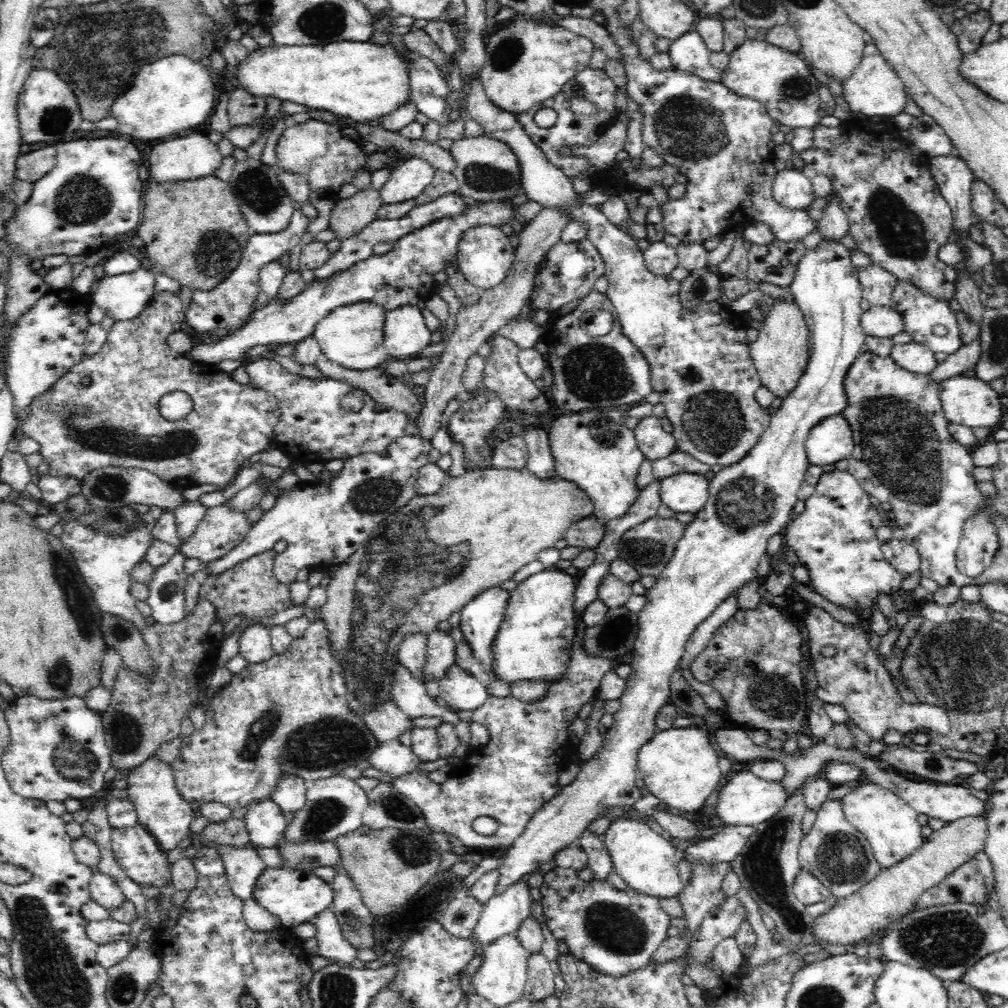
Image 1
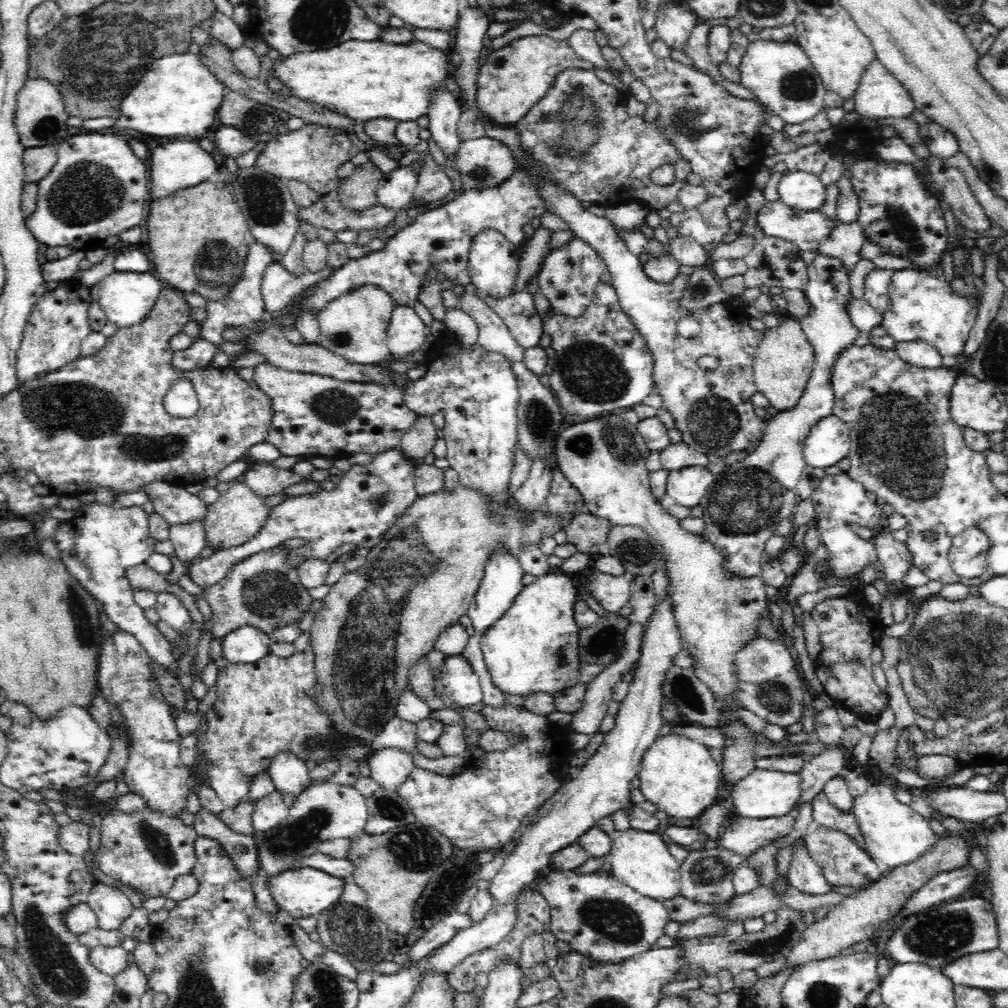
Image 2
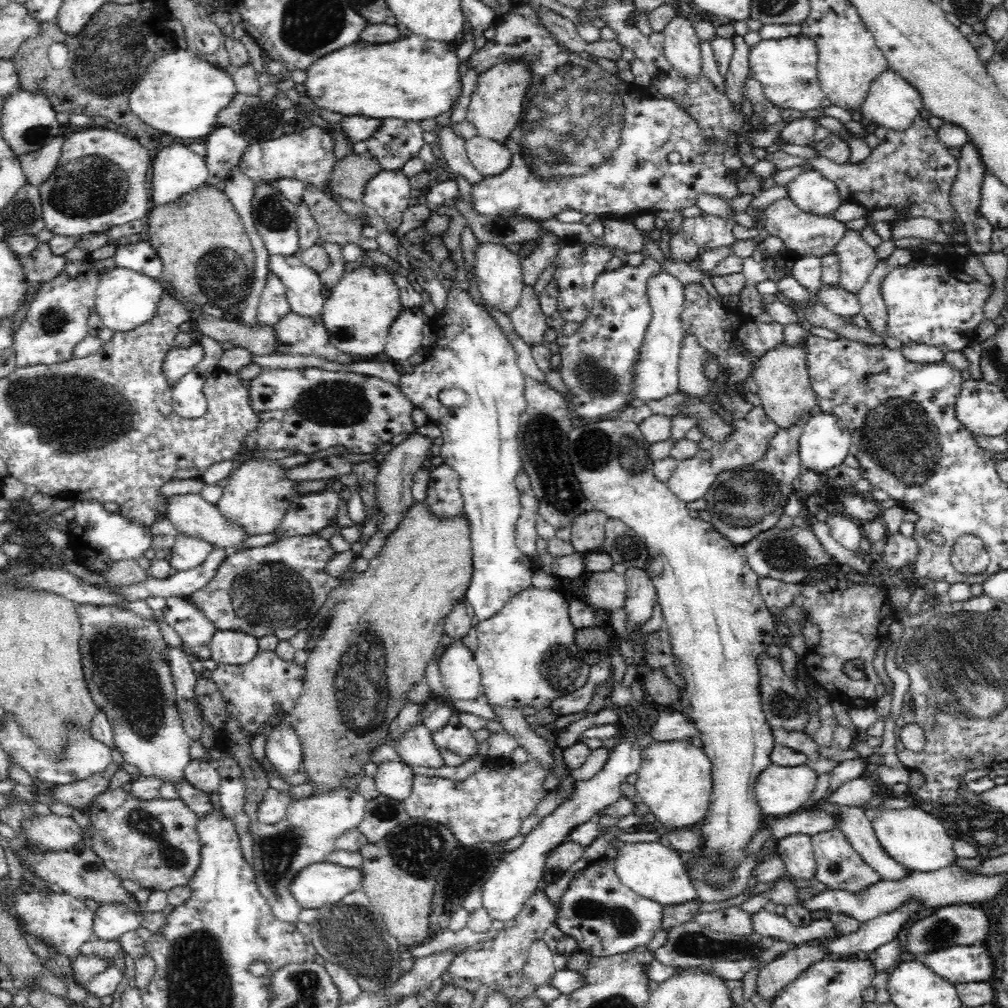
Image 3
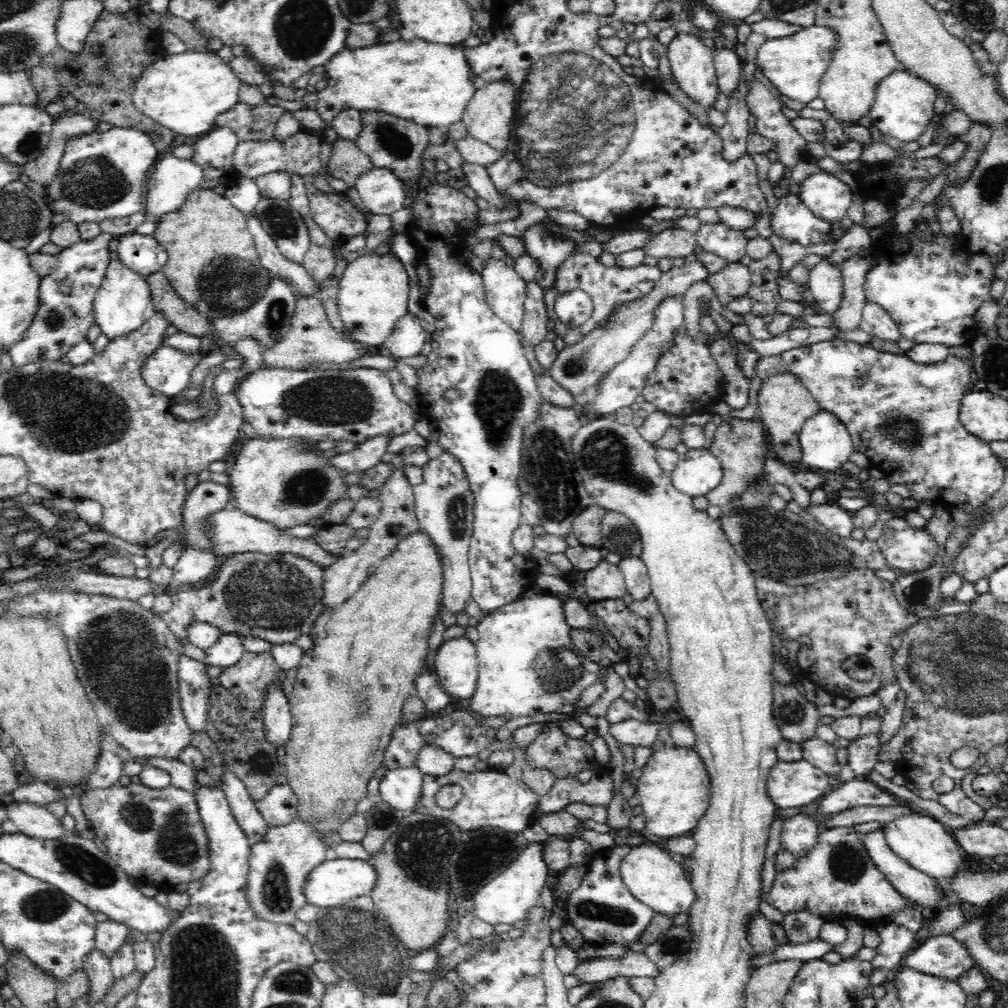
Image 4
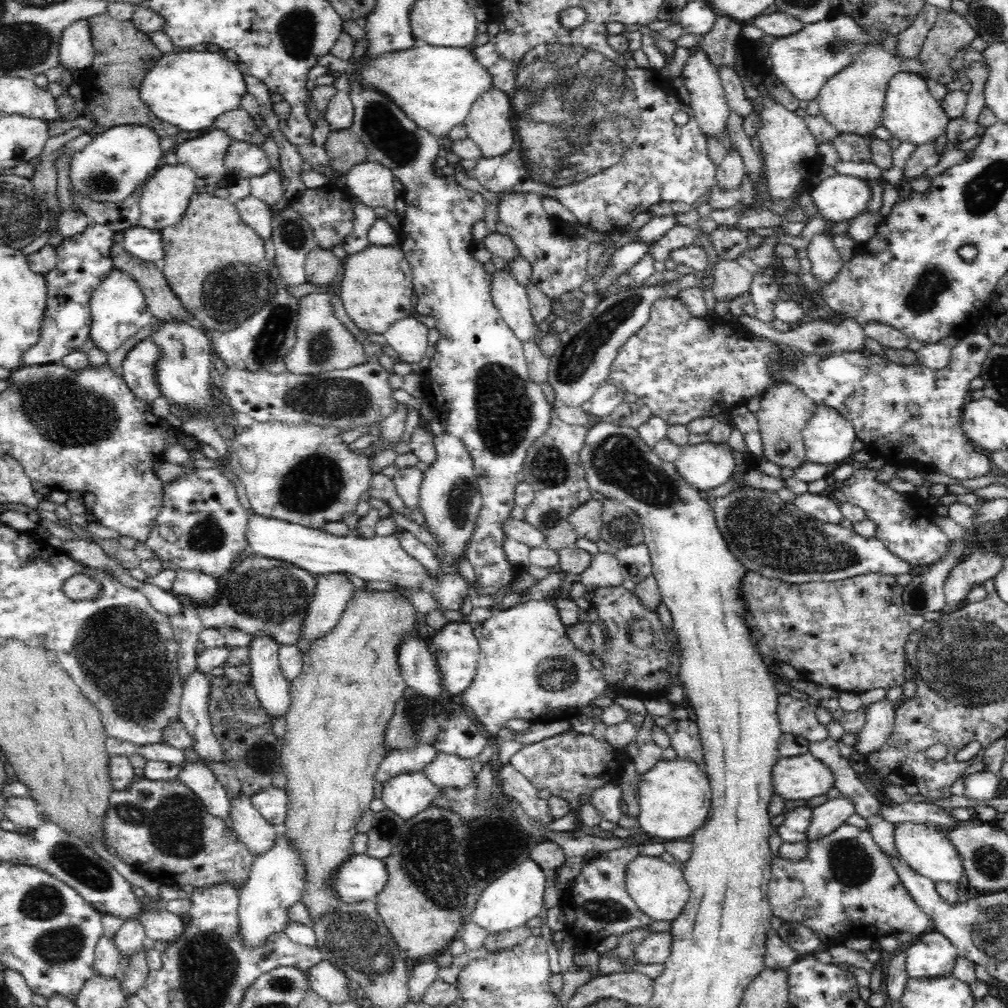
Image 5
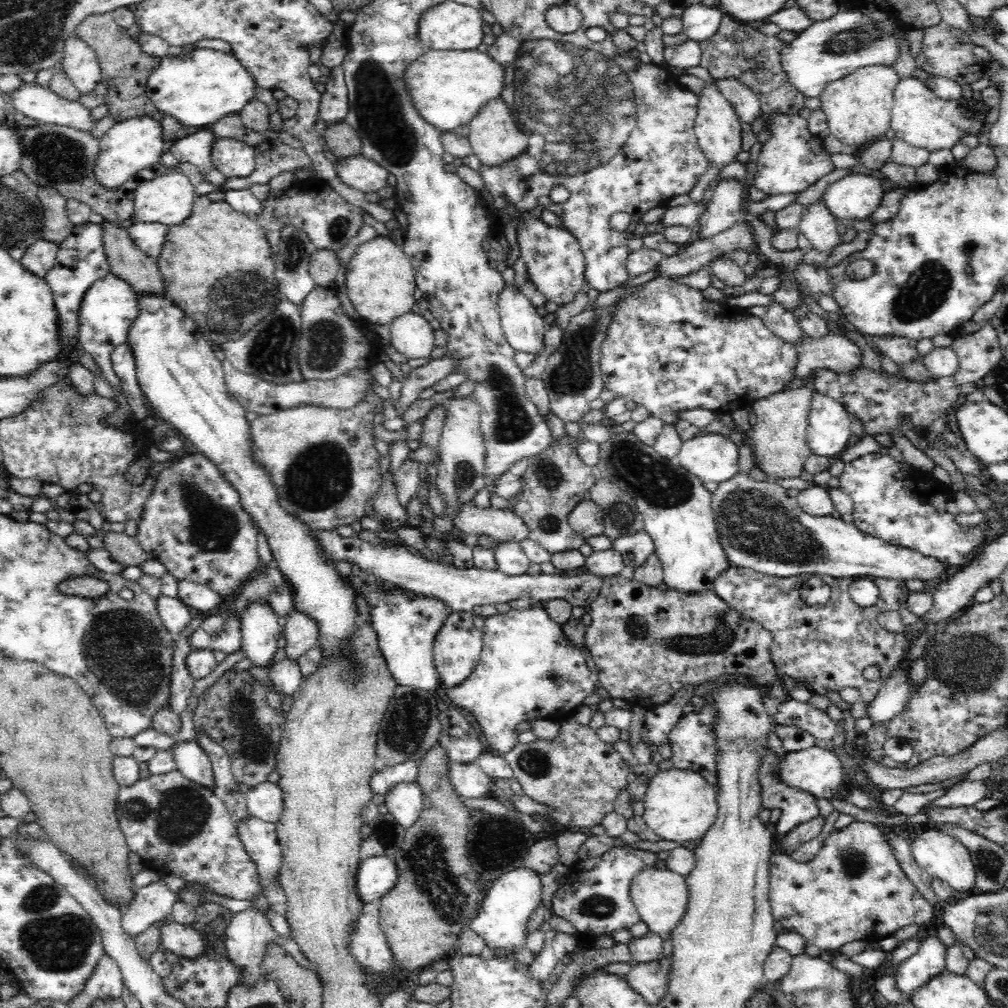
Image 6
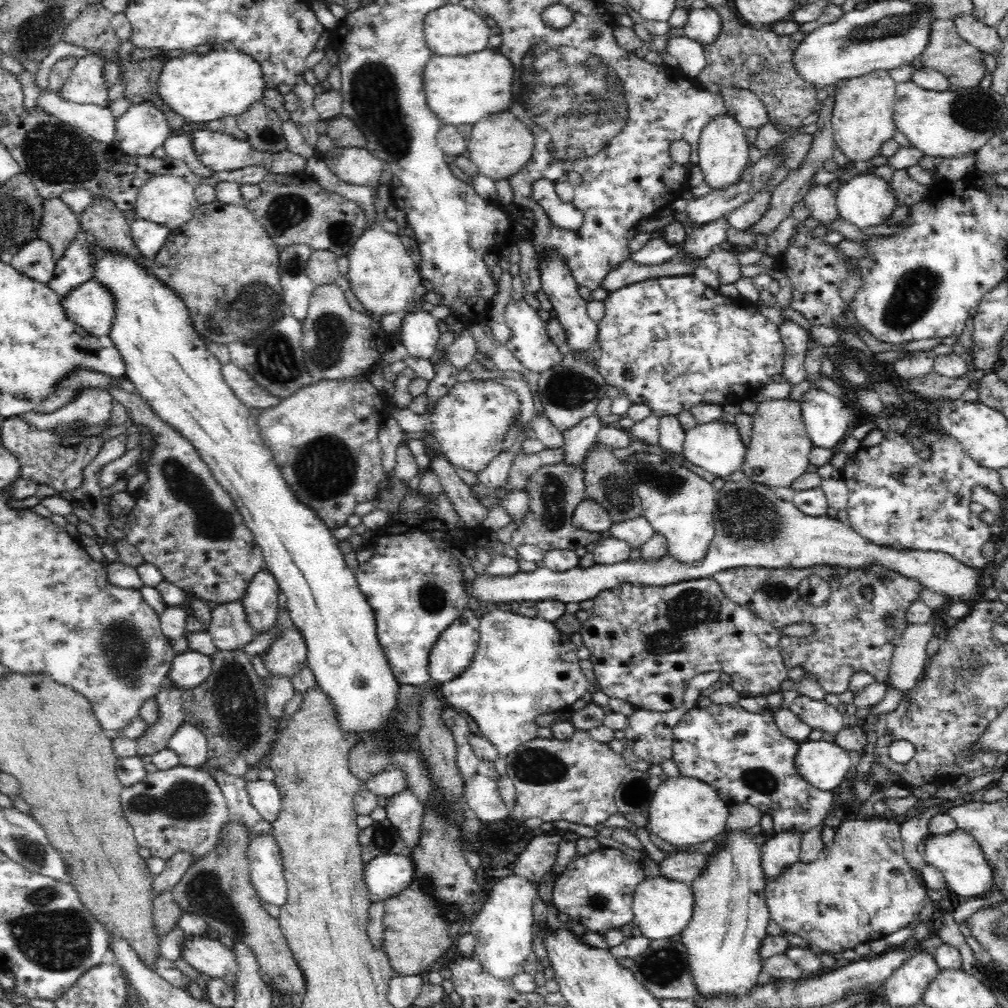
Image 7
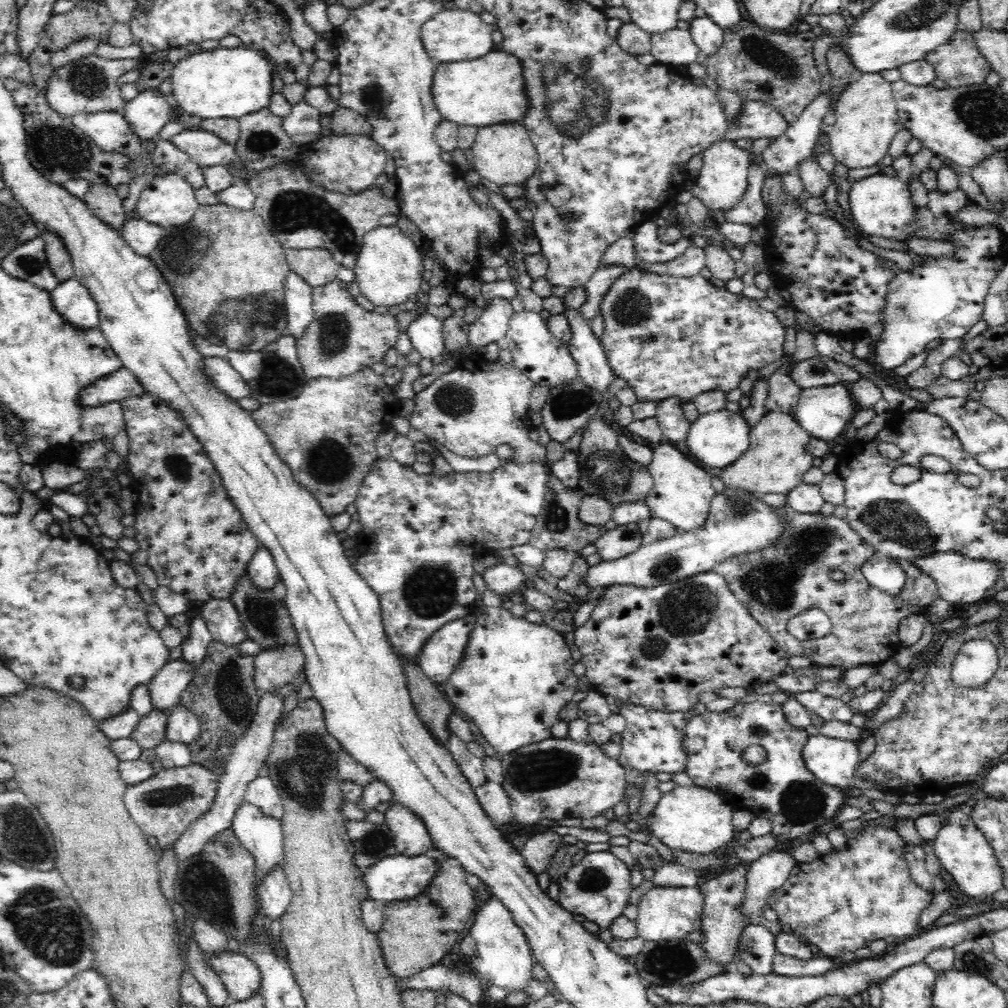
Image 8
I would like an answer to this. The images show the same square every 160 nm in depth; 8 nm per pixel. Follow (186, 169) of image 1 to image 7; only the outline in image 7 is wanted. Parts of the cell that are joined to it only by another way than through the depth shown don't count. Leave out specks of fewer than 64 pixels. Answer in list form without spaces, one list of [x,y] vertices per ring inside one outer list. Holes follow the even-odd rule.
[[[153,176],[139,188],[135,218],[163,224],[171,231],[180,228],[198,208],[194,189],[181,176]]]

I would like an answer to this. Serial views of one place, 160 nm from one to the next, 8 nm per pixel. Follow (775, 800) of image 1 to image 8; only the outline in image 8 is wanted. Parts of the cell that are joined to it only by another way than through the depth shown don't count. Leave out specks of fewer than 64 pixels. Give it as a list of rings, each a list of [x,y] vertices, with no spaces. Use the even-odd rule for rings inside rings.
[[[820,734],[809,736],[802,752],[806,768],[830,787],[868,789],[867,781],[854,777],[860,760],[860,741],[828,738]]]

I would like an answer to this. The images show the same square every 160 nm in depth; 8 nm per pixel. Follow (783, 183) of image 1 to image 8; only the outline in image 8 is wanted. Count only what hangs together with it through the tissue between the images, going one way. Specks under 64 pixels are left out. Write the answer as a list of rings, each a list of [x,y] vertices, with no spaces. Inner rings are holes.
[[[878,172],[856,181],[848,192],[848,201],[850,201],[850,213],[854,221],[866,234],[898,241],[914,236],[917,206],[912,201],[908,183],[897,176]]]

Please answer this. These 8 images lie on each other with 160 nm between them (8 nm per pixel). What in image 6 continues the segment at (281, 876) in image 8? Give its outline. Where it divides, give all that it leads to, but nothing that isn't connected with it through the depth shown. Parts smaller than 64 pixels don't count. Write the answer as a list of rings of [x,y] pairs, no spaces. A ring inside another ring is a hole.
[[[249,816],[236,826],[244,849],[256,866],[260,885],[265,888],[268,908],[283,916],[287,909],[287,896],[279,880],[283,857],[276,824]]]

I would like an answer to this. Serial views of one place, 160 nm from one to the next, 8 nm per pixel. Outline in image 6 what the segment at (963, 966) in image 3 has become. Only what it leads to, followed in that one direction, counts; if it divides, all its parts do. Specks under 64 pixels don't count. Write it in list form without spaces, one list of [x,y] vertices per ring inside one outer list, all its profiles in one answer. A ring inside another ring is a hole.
[[[928,936],[921,940],[921,944],[914,955],[897,965],[894,980],[896,988],[902,996],[910,999],[920,986],[930,982],[932,978],[944,972],[947,946],[944,946],[938,936]]]

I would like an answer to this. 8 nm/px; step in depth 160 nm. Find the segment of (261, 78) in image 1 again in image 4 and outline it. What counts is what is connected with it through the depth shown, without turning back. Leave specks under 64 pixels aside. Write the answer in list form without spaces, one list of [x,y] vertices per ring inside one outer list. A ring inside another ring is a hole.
[[[414,38],[410,41],[404,39],[394,42],[378,43],[370,48],[345,47],[338,51],[326,64],[328,72],[328,86],[322,90],[318,88],[316,112],[318,116],[330,126],[332,120],[340,114],[341,110],[356,108],[358,110],[382,110],[392,117],[411,121],[417,126],[438,129],[448,129],[452,124],[462,121],[464,110],[474,96],[478,85],[472,81],[472,73],[464,49],[453,45],[432,43]]]

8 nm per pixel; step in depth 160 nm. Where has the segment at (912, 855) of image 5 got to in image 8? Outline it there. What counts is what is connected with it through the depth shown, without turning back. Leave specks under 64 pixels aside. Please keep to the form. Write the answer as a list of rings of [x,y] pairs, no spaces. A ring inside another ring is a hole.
[[[960,810],[948,813],[946,826],[938,832],[932,844],[935,857],[938,858],[942,868],[952,875],[956,884],[968,897],[980,902],[985,898],[992,898],[994,892],[1004,888],[1002,868],[999,866],[997,856],[990,847],[990,842],[978,826],[974,825],[968,814]]]

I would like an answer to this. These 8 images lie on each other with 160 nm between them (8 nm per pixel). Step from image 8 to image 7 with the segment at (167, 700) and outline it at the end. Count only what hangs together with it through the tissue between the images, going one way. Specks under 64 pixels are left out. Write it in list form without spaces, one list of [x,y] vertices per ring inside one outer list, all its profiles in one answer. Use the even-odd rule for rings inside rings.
[[[199,651],[177,653],[170,665],[166,683],[184,689],[196,688],[211,673],[212,659]]]

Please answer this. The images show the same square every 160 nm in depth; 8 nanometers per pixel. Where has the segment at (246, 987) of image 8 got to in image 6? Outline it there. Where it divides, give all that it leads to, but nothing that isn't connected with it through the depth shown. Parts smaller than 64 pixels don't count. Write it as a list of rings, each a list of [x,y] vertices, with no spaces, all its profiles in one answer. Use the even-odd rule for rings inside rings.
[[[167,919],[161,927],[161,944],[179,958],[200,958],[207,950],[205,936],[193,926]]]

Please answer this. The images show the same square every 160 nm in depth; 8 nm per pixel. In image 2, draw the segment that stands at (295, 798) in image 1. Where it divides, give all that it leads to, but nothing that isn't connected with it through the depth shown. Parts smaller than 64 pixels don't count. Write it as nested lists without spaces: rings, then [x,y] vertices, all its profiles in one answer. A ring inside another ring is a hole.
[[[292,752],[278,754],[267,771],[281,796],[292,794],[298,798],[311,780],[306,763]]]

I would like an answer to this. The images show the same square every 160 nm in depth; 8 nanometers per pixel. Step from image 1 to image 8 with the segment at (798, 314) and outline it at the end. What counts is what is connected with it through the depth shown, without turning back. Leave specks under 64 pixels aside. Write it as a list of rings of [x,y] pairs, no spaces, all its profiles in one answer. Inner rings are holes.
[[[770,410],[755,423],[750,431],[749,448],[730,466],[726,466],[719,477],[725,488],[745,490],[746,492],[787,495],[802,483],[804,474],[810,468],[815,458],[808,450],[810,433],[788,412]]]

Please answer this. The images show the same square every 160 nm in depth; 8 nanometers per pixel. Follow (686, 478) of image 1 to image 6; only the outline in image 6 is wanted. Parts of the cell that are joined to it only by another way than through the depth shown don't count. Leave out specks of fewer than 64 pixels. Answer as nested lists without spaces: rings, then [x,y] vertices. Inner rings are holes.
[[[700,433],[682,443],[679,464],[702,482],[726,482],[740,471],[739,447],[720,433]]]

